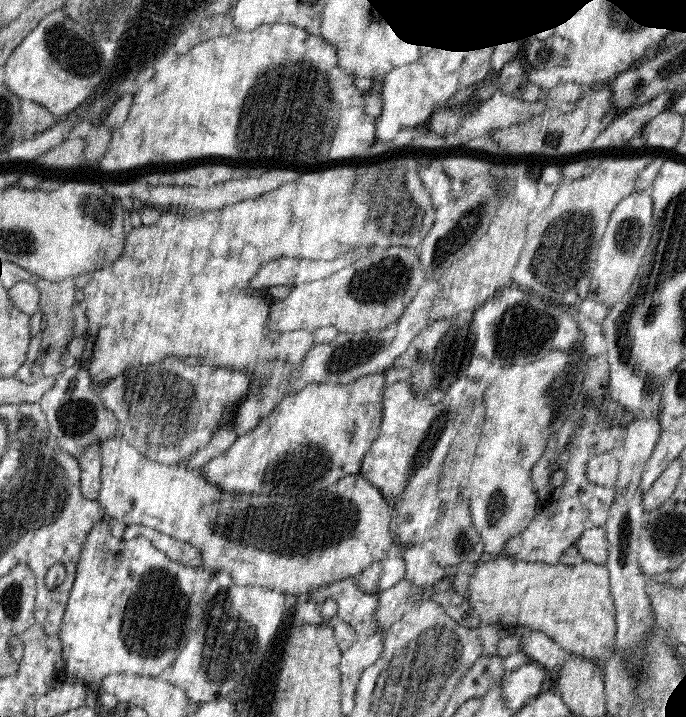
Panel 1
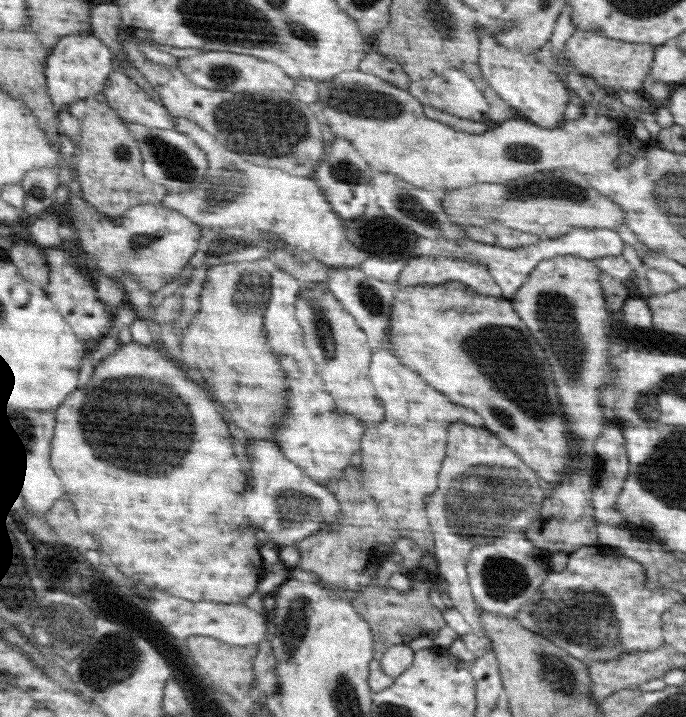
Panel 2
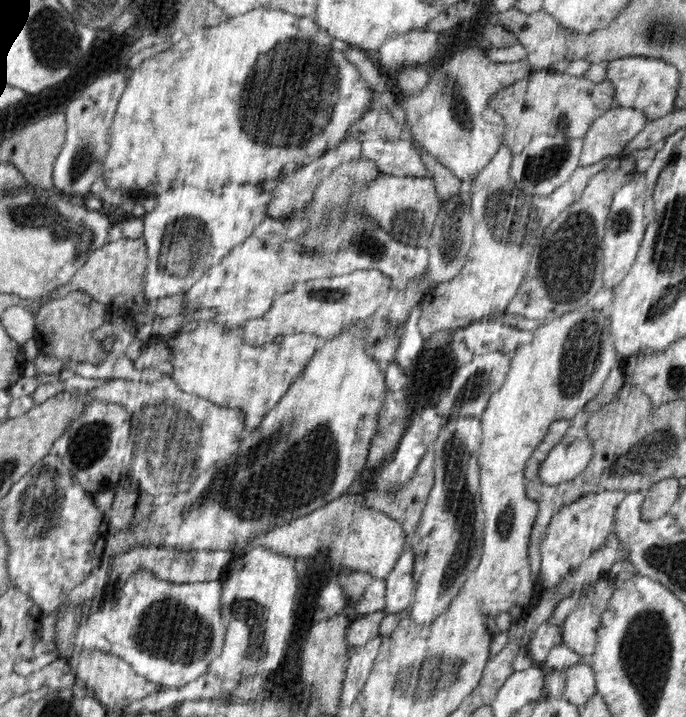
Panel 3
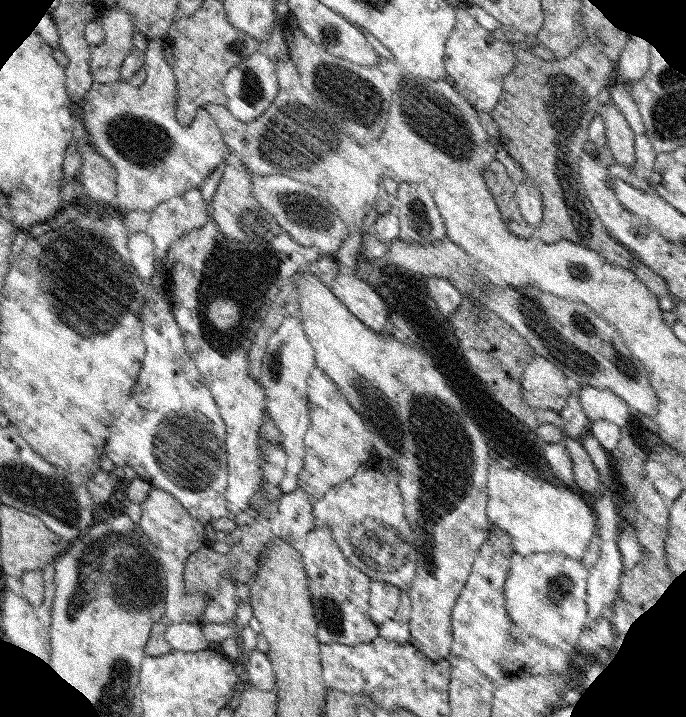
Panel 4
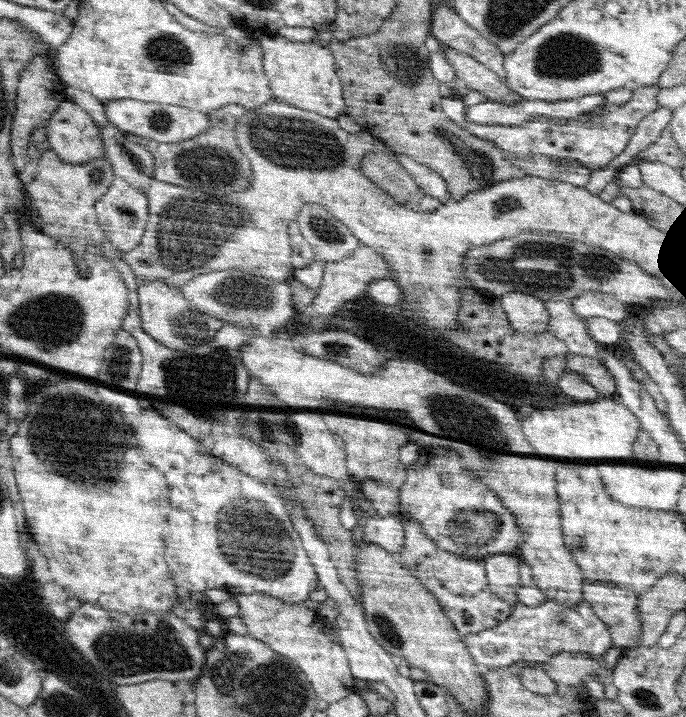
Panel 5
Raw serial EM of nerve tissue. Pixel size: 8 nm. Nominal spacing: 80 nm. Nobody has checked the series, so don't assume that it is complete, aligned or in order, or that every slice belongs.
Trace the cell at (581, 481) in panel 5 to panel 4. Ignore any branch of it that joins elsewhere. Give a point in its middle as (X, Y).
(482, 630)

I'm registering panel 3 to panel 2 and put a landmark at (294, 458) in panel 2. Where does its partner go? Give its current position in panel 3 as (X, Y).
(233, 249)

